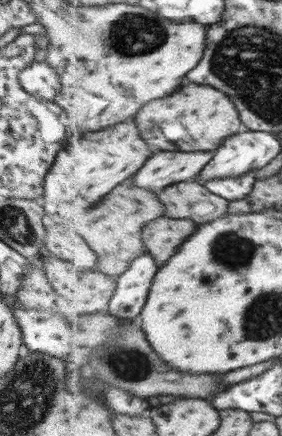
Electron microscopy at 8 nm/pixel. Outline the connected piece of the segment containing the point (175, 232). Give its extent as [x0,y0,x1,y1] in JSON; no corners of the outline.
[144,218,196,268]

